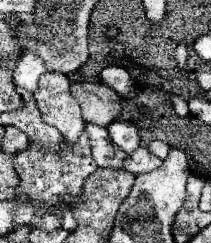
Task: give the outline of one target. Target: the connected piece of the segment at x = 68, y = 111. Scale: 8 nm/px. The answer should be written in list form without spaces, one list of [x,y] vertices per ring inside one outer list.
[[[38,88],[36,104],[46,124],[52,124],[62,132],[68,142],[76,142],[84,132],[84,120],[80,106],[68,88]]]

